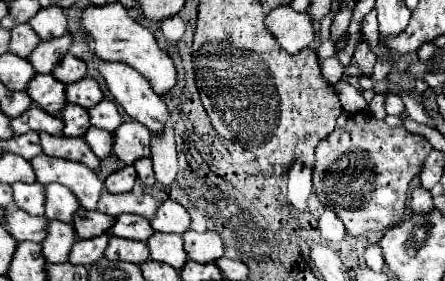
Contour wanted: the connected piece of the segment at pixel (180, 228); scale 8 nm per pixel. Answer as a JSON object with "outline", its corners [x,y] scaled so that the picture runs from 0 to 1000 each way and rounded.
{"outline":[[[371,712],[353,740],[348,776],[339,783],[339,804],[353,826],[393,826],[393,833],[420,826],[425,819],[425,797],[429,797],[425,754],[407,726],[398,726],[389,712]]]}

